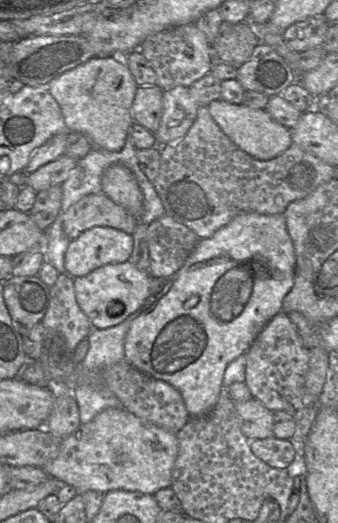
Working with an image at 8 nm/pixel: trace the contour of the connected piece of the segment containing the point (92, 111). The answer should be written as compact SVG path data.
M95 56L48 84L69 132L82 133L92 148L108 151L120 151L125 144L134 123L132 104L137 88L124 59L118 56Z

